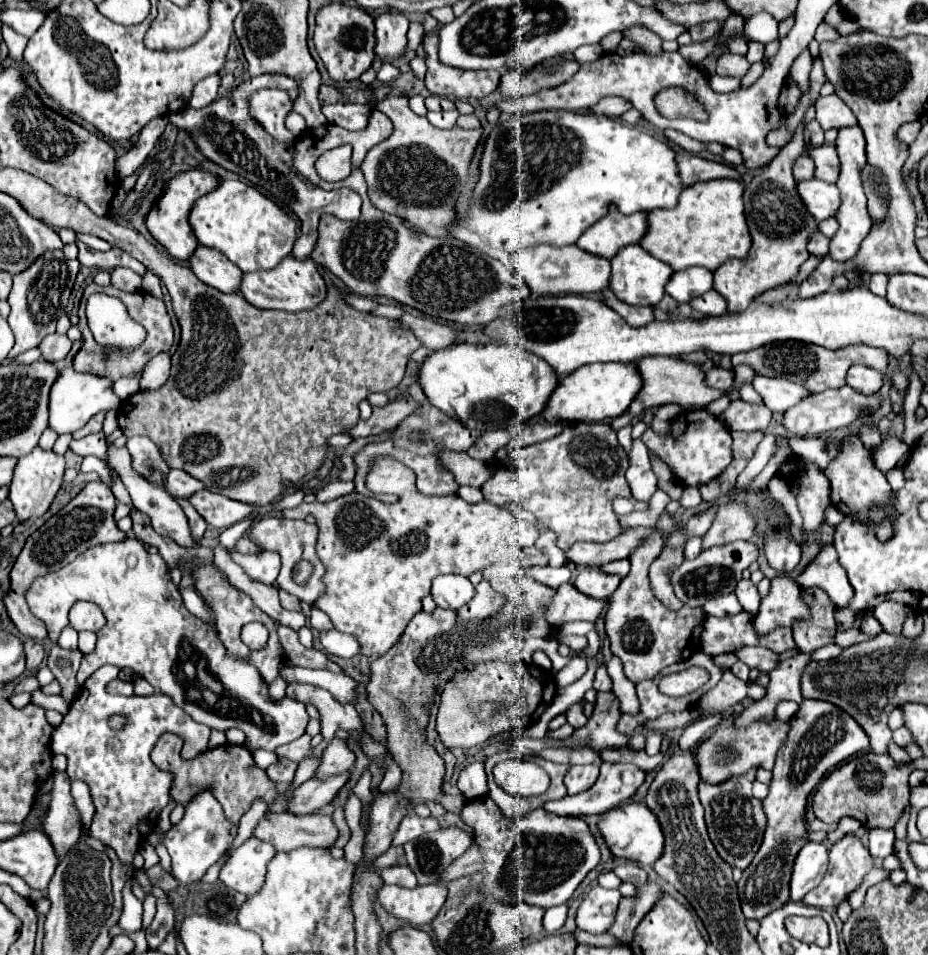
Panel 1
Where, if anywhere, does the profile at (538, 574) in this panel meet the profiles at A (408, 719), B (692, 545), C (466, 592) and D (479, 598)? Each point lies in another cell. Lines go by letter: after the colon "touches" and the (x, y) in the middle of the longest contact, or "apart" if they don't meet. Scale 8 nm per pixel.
A: touches (542, 583)
B: apart
C: apart
D: apart

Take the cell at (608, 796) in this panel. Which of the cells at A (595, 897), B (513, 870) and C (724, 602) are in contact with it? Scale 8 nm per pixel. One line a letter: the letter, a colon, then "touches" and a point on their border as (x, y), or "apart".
A: apart
B: touches (559, 814)
C: apart

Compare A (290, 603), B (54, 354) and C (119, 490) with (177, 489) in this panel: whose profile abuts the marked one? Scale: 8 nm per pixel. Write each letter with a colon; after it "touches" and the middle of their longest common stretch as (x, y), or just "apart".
A: apart
B: apart
C: apart

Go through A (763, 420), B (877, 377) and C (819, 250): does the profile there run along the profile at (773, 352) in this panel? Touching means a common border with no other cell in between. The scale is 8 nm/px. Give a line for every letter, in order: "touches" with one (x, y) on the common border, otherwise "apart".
A: apart
B: touches (865, 365)
C: apart

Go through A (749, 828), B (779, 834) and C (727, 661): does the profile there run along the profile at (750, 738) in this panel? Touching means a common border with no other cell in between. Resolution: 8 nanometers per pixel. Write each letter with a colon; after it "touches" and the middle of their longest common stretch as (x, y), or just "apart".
A: touches (727, 776)
B: touches (781, 744)
C: apart

